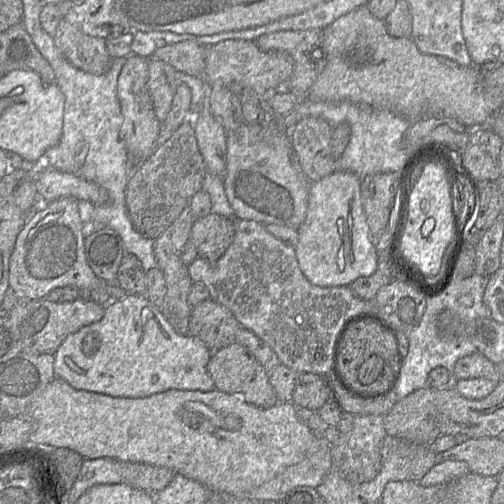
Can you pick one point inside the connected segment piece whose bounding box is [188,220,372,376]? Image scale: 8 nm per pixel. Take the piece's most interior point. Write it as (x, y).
(258, 278)

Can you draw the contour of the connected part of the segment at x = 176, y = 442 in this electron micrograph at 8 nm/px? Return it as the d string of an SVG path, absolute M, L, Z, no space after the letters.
M59 377L47 384L25 414L30 414L36 421L36 430L29 436L29 441L40 447L68 448L78 452L83 459L109 457L167 467L175 474L196 480L209 491L232 495L244 494L271 480L286 467L301 462L308 455L315 435L319 435L299 419L292 402L259 408L217 389L209 392L168 390L142 398L113 397L77 390Z

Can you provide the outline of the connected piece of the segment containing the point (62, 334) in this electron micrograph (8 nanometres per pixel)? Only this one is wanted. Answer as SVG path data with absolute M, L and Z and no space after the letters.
M46 298L31 300L29 309L20 324L22 352L28 354L55 354L66 337L80 328L100 321L105 308L91 300L53 302Z

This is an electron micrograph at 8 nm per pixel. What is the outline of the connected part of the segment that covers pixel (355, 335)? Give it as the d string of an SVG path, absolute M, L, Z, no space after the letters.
M369 319L356 320L347 328L338 350L338 367L344 380L354 389L364 392L385 390L397 368L396 345L393 336Z

